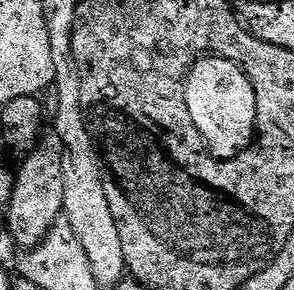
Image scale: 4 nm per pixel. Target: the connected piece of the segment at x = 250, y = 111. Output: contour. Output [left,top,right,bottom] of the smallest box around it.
[184,57,258,159]

